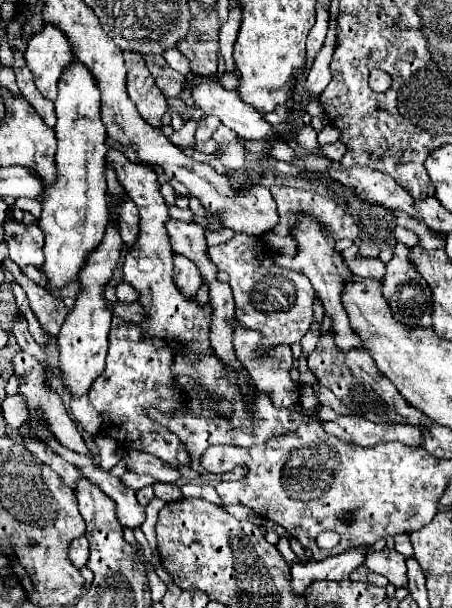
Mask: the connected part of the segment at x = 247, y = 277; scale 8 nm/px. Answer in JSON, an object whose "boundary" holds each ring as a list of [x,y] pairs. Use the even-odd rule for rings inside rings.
{"boundary":[[[235,234],[229,242],[209,248],[211,262],[229,274],[229,286],[237,304],[237,322],[243,328],[251,328],[263,334],[257,346],[257,356],[267,350],[287,344],[297,344],[313,324],[313,300],[315,290],[301,272],[275,264],[275,252],[267,248],[261,236]]]}

